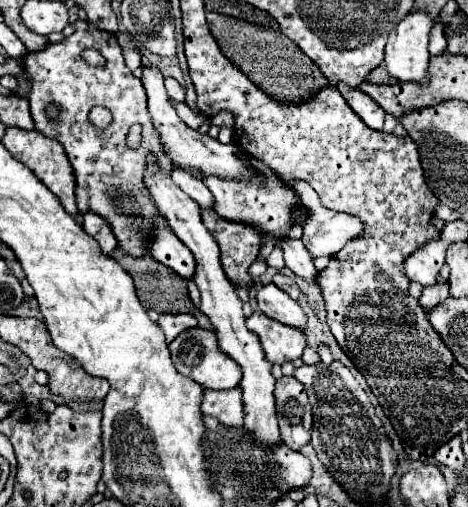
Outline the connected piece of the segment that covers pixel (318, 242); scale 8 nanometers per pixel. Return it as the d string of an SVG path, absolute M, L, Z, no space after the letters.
M294 180L292 182L292 188L300 194L300 202L310 210L310 218L308 222L304 224L304 236L302 236L302 242L304 246L310 250L312 258L318 258L318 256L332 256L336 254L338 250L342 250L342 244L362 236L364 232L364 224L362 220L358 220L356 216L350 216L346 212L334 212L334 210L328 210L320 204L318 200L318 194L314 192L312 186L308 186L304 180Z

